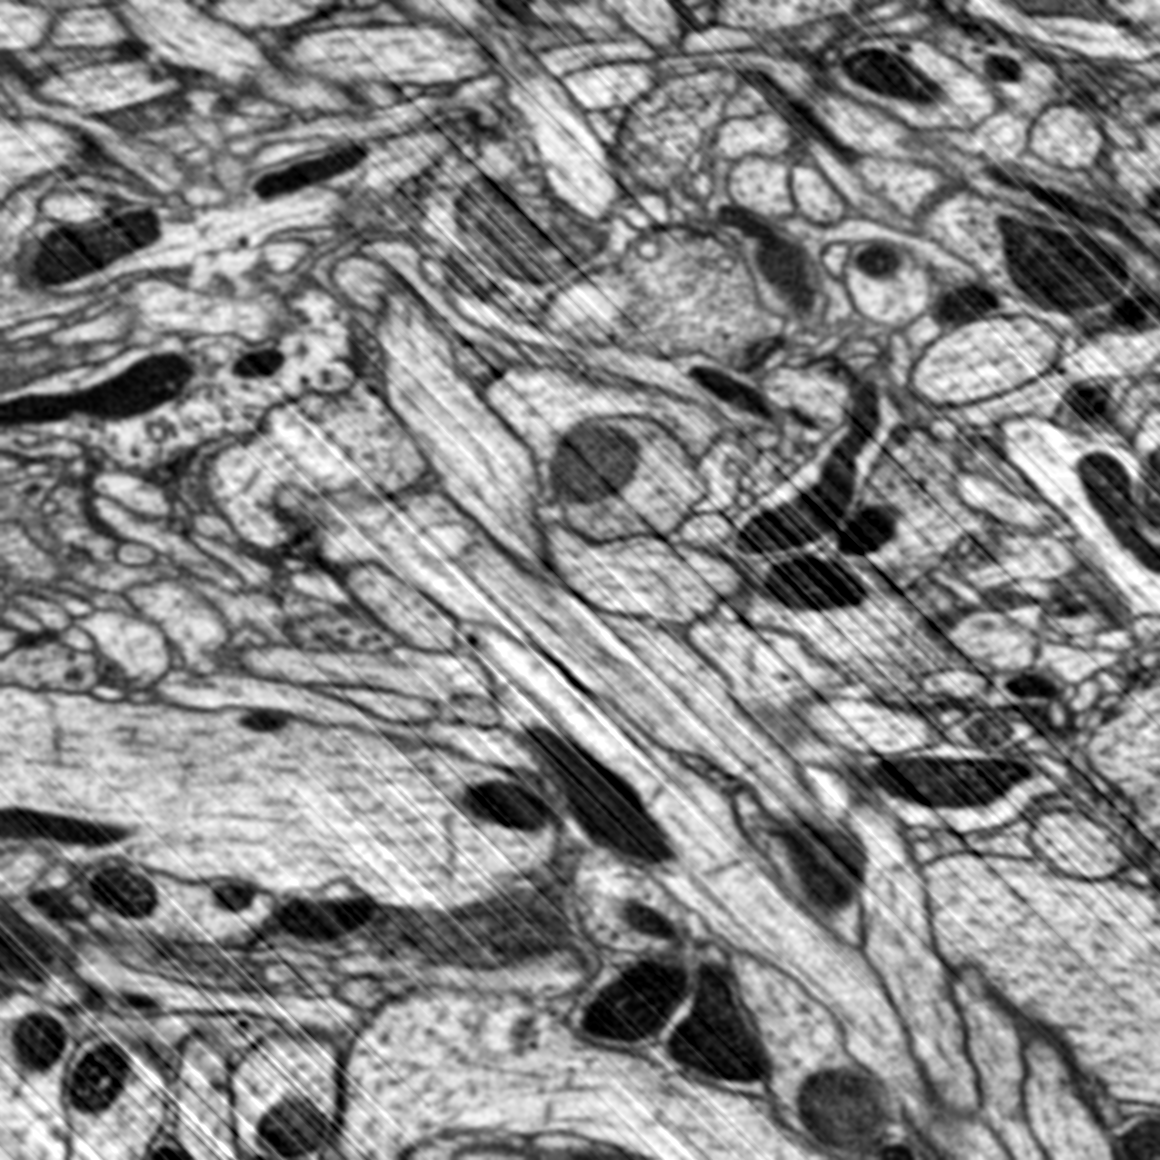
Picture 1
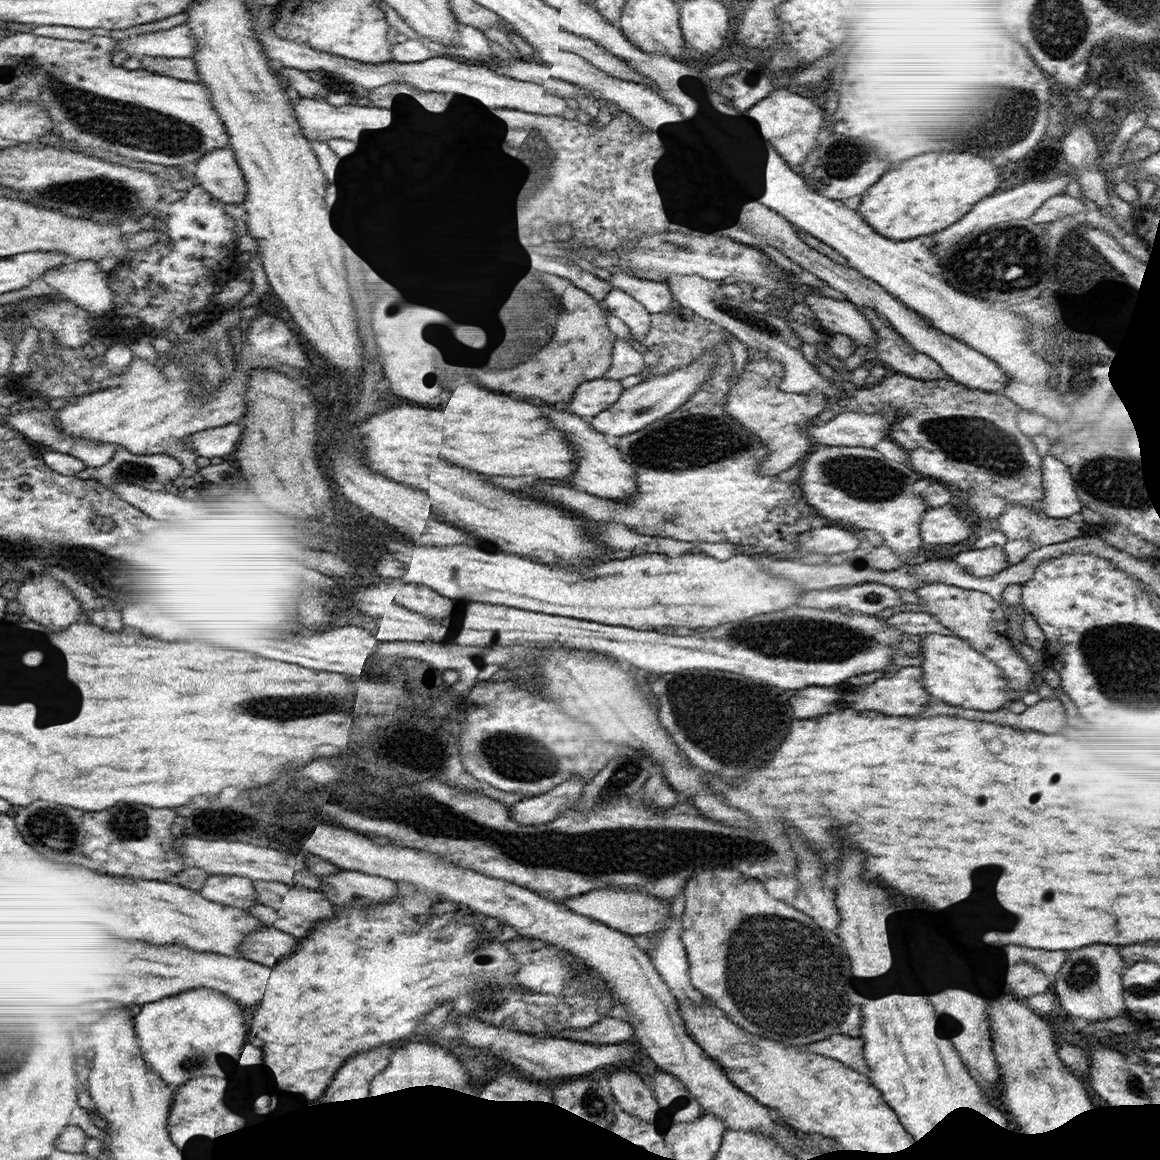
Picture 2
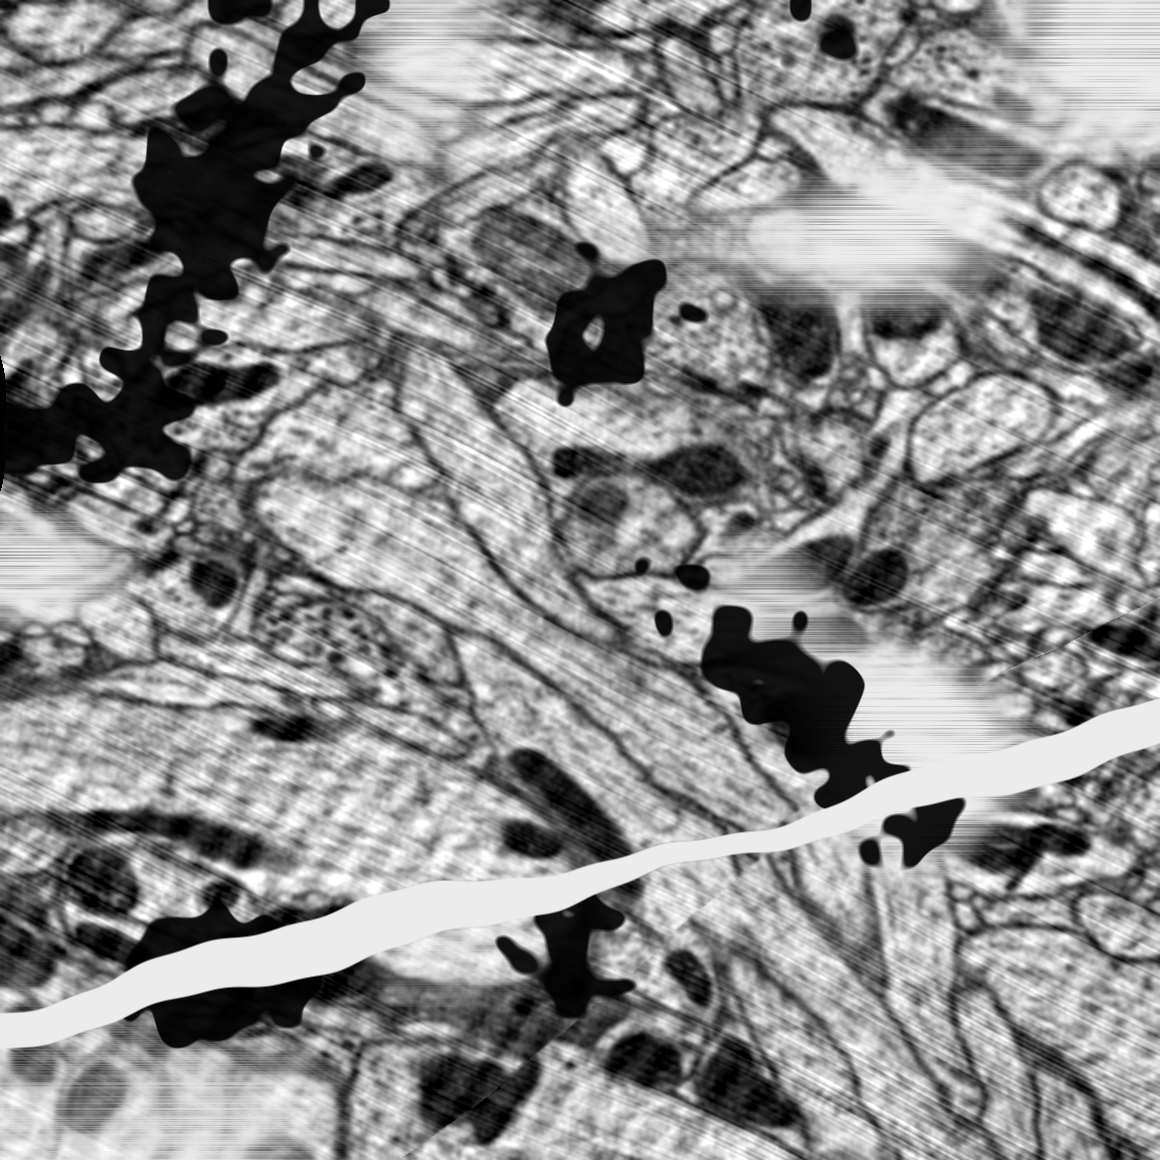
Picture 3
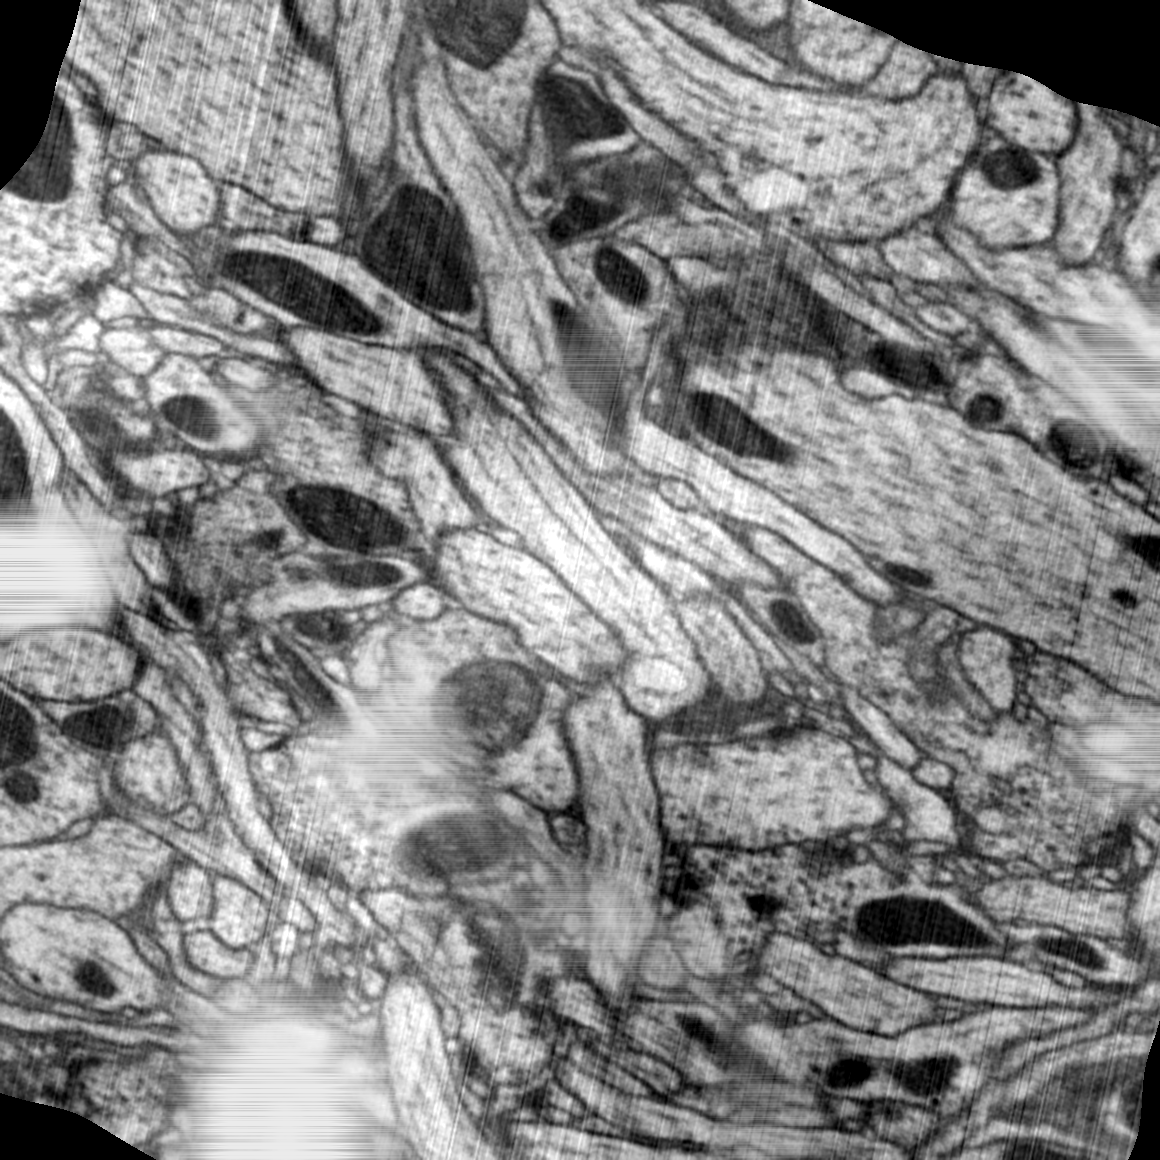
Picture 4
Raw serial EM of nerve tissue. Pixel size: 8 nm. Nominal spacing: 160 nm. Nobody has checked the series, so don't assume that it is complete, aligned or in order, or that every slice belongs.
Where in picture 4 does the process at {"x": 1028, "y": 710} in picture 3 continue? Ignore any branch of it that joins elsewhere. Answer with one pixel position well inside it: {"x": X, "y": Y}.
{"x": 241, "y": 372}

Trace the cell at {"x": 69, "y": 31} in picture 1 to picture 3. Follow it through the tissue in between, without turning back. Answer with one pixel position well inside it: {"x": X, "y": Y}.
{"x": 150, "y": 35}

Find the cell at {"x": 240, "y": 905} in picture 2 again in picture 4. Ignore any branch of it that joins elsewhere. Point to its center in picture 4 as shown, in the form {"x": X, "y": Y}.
{"x": 941, "y": 317}

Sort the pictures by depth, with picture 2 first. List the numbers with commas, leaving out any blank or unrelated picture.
2, 4, 1, 3

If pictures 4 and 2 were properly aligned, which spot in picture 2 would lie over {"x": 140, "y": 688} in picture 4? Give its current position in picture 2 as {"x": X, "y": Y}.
{"x": 832, "y": 207}

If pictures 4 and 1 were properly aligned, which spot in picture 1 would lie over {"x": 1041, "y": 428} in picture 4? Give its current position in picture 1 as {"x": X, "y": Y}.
{"x": 167, "y": 906}

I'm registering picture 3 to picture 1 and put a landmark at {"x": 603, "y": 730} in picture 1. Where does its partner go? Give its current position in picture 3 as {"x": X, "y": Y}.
{"x": 599, "y": 767}

